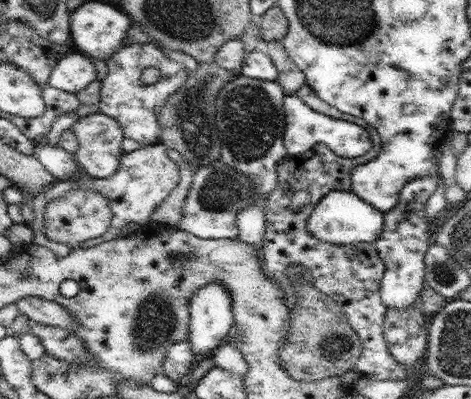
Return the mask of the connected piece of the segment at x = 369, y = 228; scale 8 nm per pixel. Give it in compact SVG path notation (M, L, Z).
M332 190L315 205L307 221L307 228L313 238L334 244L368 244L374 242L384 229L384 213L373 208L353 191Z

